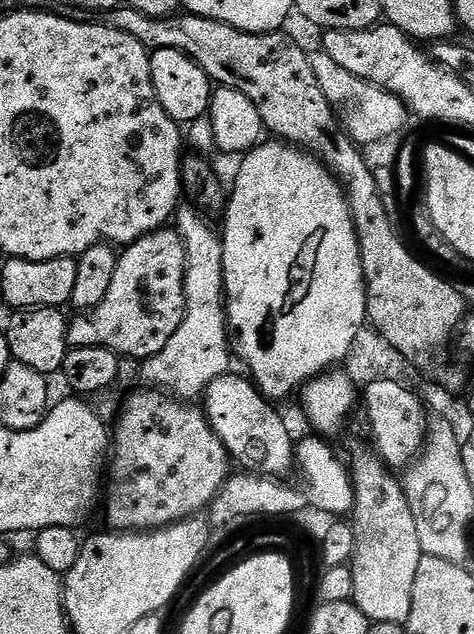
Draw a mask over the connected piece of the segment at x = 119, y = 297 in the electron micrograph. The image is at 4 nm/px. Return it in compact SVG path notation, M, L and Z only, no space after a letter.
M163 229L160 231L153 231L144 237L140 237L136 242L129 244L129 246L119 254L116 273L112 273L112 286L108 288L108 297L104 297L104 301L100 301L100 305L96 305L92 310L75 314L73 318L69 320L70 328L68 329L68 341L70 342L71 347L103 347L104 349L112 349L119 357L126 358L127 355L130 359L138 359L137 361L145 361L154 355L158 355L160 349L164 349L164 345L168 345L168 340L174 336L176 329L180 329L180 321L184 321L184 317L186 316L185 280L186 246L182 244L182 236L178 234L177 230Z

